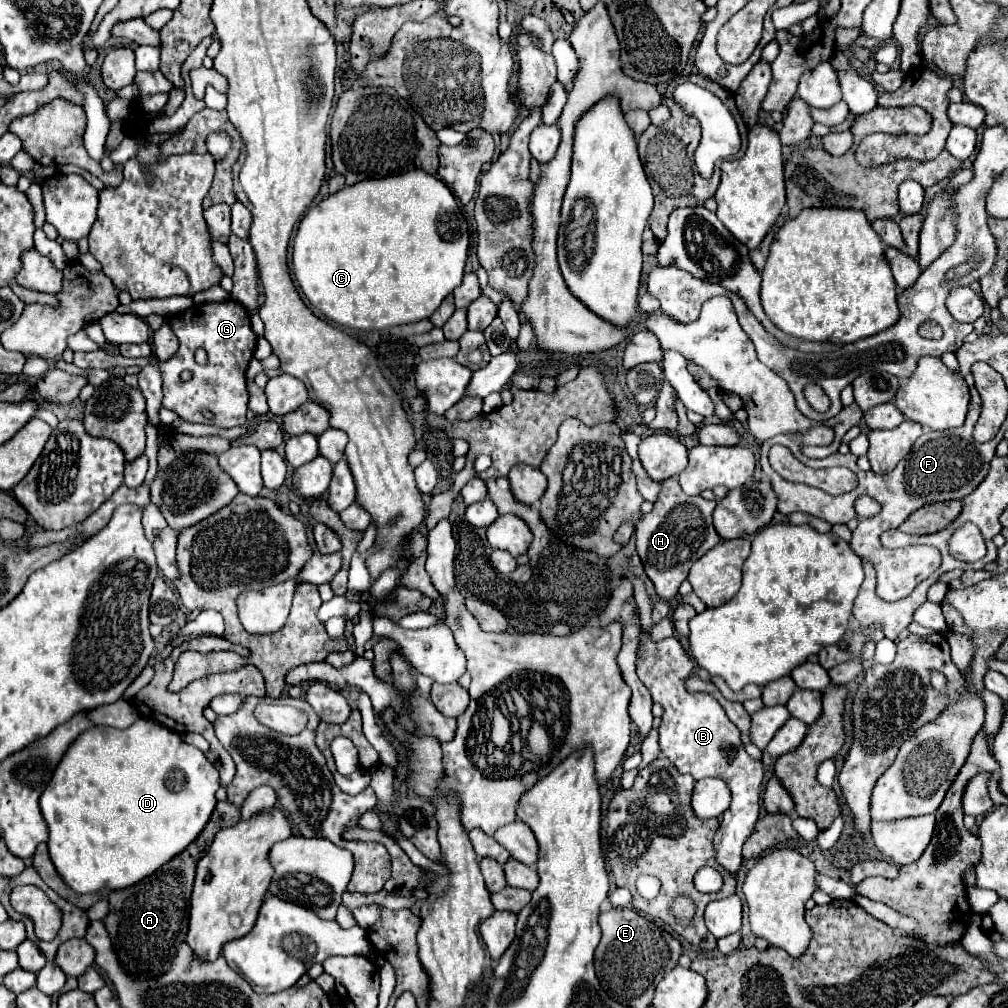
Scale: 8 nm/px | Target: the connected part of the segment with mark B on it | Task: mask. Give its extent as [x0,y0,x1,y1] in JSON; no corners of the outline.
[637,626,763,874]

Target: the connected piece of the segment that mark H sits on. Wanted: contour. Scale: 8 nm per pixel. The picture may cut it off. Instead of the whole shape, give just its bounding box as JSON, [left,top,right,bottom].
[637,478,721,602]

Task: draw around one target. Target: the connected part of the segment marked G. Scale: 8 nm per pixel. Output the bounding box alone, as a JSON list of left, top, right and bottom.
[159,302,257,428]

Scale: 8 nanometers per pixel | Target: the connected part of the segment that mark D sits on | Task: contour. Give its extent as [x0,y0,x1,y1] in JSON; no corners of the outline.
[39,718,221,894]

